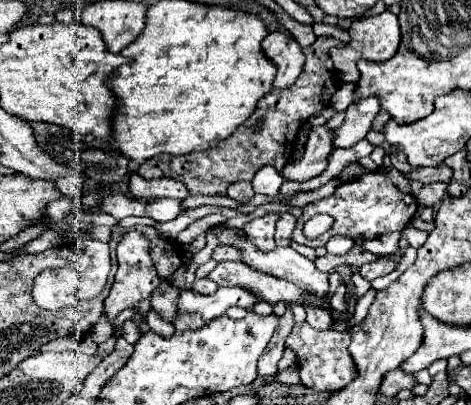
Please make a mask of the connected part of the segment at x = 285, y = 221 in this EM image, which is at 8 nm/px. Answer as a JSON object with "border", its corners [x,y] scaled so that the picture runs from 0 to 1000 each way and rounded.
{"border":[[[616,523],[594,528],[594,543],[586,548],[586,578],[582,578],[590,607],[616,607],[616,583],[624,558],[628,558],[628,538]]]}

